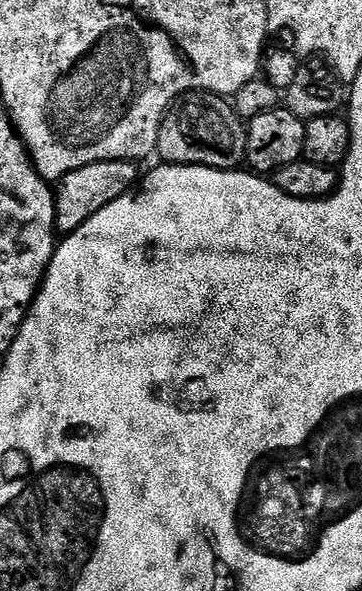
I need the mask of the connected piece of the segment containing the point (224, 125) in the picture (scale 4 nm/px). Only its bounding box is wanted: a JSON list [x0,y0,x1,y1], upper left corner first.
[156,93,247,170]

